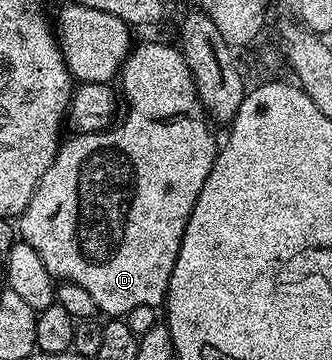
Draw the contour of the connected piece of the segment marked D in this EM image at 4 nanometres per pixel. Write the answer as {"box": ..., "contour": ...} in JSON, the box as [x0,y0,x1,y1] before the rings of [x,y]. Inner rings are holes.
{"box":[19,41,219,319],"contour":[[[145,41],[138,49],[136,46],[125,58],[124,65],[121,66],[120,81],[119,89],[124,100],[126,97],[133,104],[129,109],[129,114],[125,117],[125,122],[123,122],[123,117],[123,120],[116,127],[95,133],[78,132],[77,137],[71,138],[70,141],[68,138],[58,148],[57,158],[53,160],[53,165],[47,167],[43,179],[39,179],[31,203],[22,211],[19,218],[19,224],[21,224],[21,229],[19,225],[20,240],[27,242],[31,247],[35,247],[39,259],[43,259],[43,267],[47,267],[49,274],[58,282],[79,283],[79,287],[84,287],[91,294],[91,299],[95,299],[98,310],[102,314],[106,313],[104,316],[109,319],[121,319],[126,313],[135,311],[135,307],[143,307],[144,305],[157,307],[166,300],[169,280],[175,267],[175,259],[179,259],[179,247],[183,243],[183,231],[187,231],[189,216],[199,199],[199,191],[203,191],[203,183],[207,183],[207,175],[211,175],[213,160],[217,158],[219,152],[219,137],[217,141],[216,135],[213,134],[212,127],[214,128],[214,126],[211,124],[205,108],[201,105],[201,100],[197,98],[197,88],[193,82],[191,71],[176,44],[164,45],[161,41]]]}

